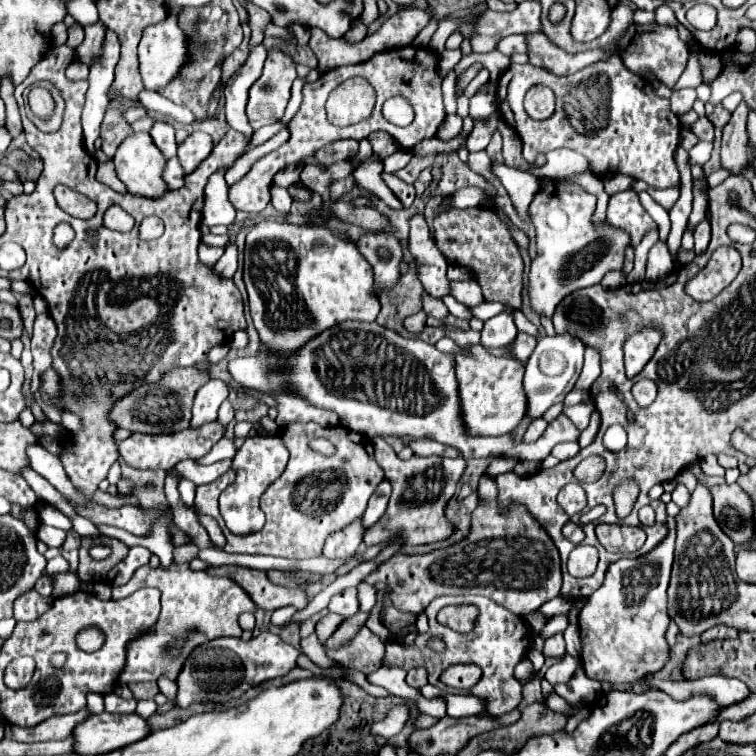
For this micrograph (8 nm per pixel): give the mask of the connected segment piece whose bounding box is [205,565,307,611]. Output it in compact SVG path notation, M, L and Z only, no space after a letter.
M209 565L205 569L209 575L223 575L235 579L251 599L255 599L255 605L261 609L275 611L277 607L293 605L297 609L307 607L305 593L301 589L285 589L279 585L273 585L263 571L241 567L241 565Z

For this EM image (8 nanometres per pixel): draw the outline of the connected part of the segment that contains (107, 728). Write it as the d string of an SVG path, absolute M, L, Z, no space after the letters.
M137 713L115 715L87 715L83 723L75 725L75 753L79 755L101 755L115 751L119 747L131 745L137 739L143 739L149 733L149 727L143 717Z

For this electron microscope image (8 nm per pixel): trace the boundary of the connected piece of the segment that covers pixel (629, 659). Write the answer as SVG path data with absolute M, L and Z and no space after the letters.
M669 517L667 523L669 523L669 535L659 547L655 547L651 553L639 559L619 559L611 563L603 585L585 601L579 613L579 633L581 633L581 663L589 679L605 681L611 685L617 683L631 685L643 677L661 671L669 661L669 645L665 639L665 631L669 625L665 591L669 585L669 573L671 573L673 549L675 549L675 519Z

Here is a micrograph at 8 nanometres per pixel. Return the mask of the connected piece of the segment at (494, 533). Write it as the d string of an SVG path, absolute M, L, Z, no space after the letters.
M481 477L479 479L479 501L471 517L471 529L467 537L463 537L459 543L435 549L425 555L393 555L389 561L385 561L377 571L373 571L365 581L369 585L375 585L379 581L391 585L391 603L395 603L395 609L419 613L423 611L435 597L439 595L483 595L487 599L493 599L495 603L507 607L513 613L533 613L539 609L545 601L559 595L561 589L561 561L559 551L553 543L553 539L547 535L545 527L519 503L511 503L507 507L507 515L499 515L499 495L495 487L495 479Z

